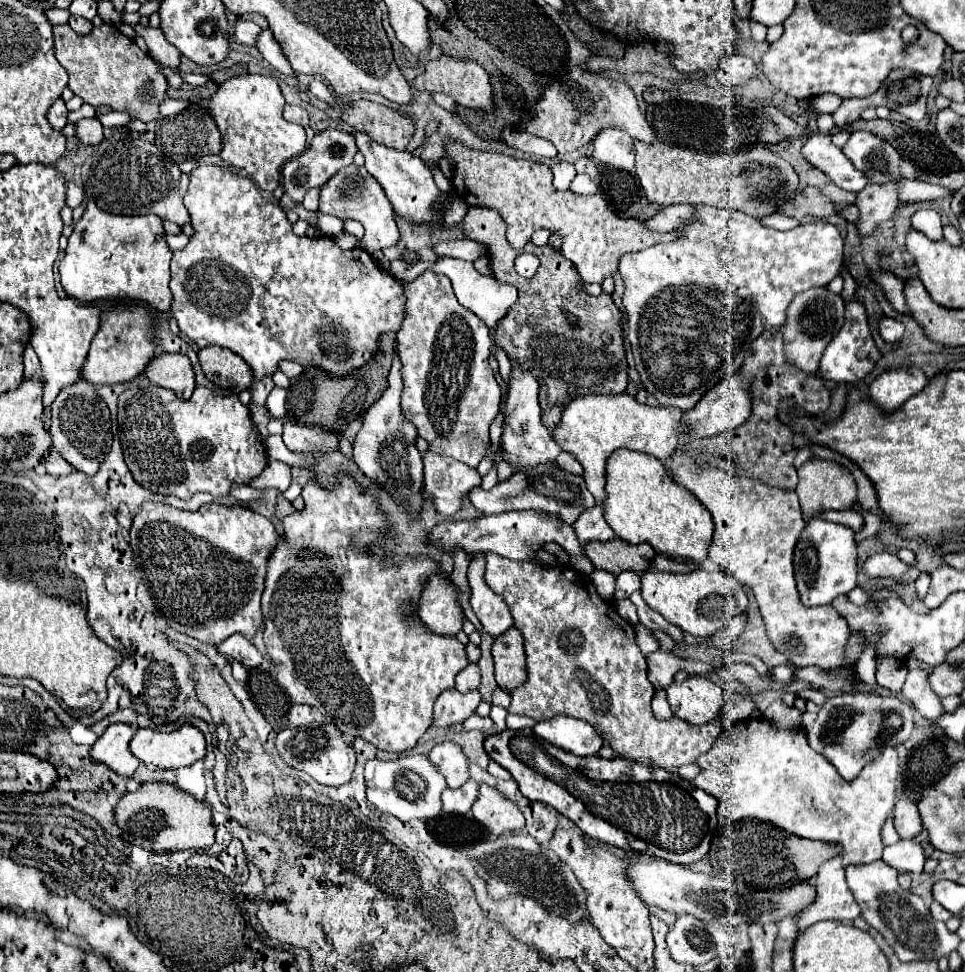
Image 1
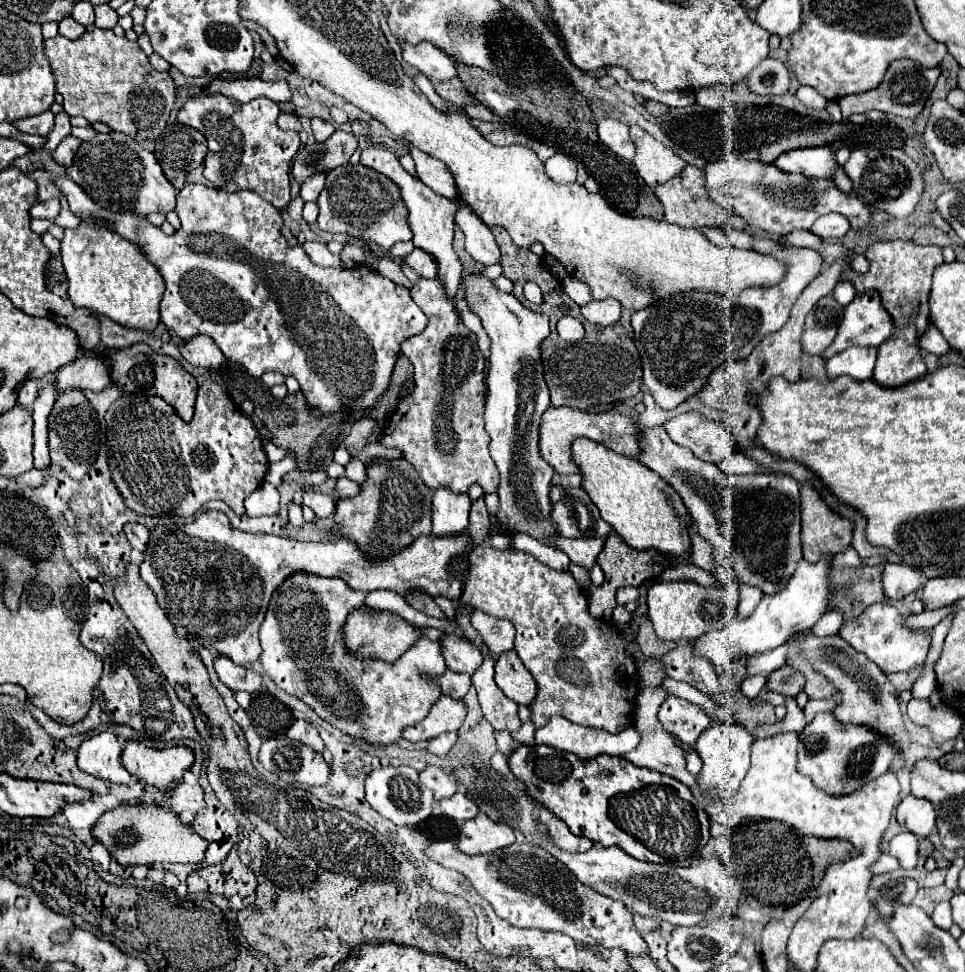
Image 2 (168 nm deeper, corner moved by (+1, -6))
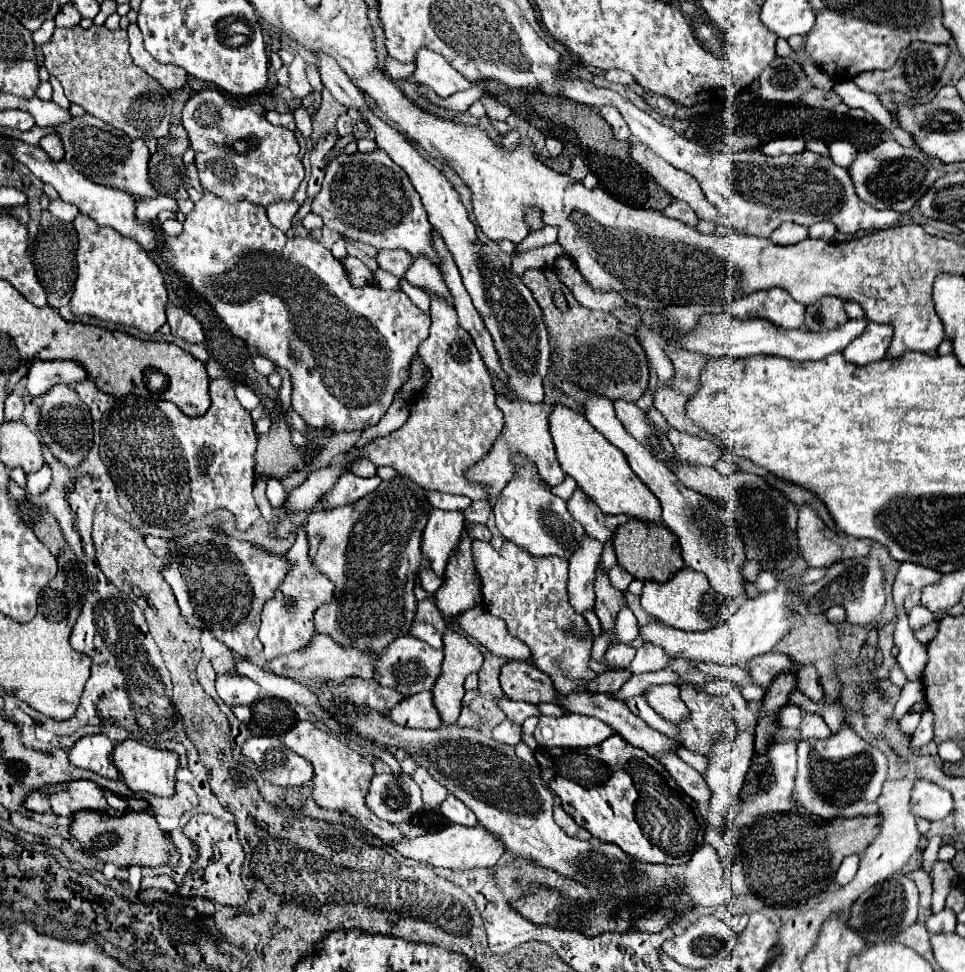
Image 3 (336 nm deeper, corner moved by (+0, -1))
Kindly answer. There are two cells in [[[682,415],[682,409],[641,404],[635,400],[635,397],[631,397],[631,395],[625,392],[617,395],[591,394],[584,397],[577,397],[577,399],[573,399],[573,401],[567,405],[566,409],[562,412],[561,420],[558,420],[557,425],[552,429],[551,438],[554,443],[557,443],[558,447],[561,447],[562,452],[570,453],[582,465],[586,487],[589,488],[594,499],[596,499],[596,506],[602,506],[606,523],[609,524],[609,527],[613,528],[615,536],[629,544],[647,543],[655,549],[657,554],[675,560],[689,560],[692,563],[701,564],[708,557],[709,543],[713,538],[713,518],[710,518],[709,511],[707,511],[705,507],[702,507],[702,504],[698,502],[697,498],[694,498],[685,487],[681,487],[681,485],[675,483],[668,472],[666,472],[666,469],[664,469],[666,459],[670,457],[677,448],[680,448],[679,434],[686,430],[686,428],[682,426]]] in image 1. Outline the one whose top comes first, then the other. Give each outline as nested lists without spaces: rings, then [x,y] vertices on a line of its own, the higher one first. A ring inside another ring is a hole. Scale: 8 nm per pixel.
[[[624,393],[617,395],[587,395],[573,399],[563,410],[561,420],[552,429],[551,438],[562,452],[570,453],[584,469],[586,487],[596,499],[596,506],[603,506],[606,497],[604,473],[609,455],[617,449],[653,455],[666,462],[679,445],[682,426],[682,409],[650,406],[638,403],[635,397]]]
[[[625,448],[613,451],[606,461],[604,473],[606,497],[602,508],[606,523],[613,528],[615,536],[626,543],[647,543],[657,554],[701,564],[708,557],[709,543],[713,538],[713,518],[710,518],[709,511],[702,507],[697,498],[694,498],[685,487],[673,481],[664,468],[665,463],[653,455],[628,451]]]

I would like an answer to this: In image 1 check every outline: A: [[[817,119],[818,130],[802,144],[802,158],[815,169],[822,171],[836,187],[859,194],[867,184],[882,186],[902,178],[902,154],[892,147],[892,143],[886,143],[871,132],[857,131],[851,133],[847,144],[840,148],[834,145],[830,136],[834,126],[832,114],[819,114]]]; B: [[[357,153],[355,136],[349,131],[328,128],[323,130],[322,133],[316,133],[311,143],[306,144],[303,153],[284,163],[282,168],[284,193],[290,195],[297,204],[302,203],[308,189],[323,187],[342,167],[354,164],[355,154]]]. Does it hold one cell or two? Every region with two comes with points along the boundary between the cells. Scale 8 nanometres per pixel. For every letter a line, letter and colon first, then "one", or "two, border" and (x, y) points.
A: two, border (842, 148), (841, 150), (844, 155), (864, 175), (869, 183)
B: one

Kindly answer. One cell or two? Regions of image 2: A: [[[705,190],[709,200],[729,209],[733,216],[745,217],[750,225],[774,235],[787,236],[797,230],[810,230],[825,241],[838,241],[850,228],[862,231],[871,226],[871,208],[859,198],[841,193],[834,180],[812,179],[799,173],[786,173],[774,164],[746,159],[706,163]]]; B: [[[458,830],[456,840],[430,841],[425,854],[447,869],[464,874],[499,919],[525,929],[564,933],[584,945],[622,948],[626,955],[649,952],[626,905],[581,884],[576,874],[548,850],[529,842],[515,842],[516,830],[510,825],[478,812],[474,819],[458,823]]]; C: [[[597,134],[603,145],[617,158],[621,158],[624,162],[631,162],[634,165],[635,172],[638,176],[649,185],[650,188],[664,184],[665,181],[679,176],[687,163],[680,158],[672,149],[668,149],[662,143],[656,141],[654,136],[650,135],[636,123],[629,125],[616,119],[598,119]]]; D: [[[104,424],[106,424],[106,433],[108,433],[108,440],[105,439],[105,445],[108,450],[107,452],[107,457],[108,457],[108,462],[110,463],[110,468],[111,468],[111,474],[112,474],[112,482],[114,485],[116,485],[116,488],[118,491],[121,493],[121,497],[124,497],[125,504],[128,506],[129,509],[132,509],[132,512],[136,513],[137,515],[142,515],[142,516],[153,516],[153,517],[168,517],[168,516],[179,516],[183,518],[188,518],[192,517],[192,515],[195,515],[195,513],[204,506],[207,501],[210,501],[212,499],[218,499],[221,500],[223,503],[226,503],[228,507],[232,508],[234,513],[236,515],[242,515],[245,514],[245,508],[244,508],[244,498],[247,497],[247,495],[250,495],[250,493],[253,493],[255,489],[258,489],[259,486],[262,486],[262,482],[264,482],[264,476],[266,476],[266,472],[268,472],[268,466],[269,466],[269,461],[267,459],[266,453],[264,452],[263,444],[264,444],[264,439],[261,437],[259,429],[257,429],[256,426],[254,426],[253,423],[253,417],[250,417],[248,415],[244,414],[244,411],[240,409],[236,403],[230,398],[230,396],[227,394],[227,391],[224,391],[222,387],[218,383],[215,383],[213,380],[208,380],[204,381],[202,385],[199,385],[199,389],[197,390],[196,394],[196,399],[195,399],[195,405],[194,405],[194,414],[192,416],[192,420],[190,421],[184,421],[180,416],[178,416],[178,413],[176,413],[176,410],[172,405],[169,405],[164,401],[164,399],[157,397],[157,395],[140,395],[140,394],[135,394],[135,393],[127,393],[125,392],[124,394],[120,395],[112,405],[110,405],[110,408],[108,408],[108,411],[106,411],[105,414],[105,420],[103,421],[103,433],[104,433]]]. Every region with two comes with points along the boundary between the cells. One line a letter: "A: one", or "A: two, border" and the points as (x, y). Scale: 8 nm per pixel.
A: two, border (851, 227), (848, 219), (840, 212), (828, 212), (820, 216), (809, 229)
B: two, border (456, 840), (456, 846), (468, 854), (491, 852), (515, 842)
C: two, border (629, 125), (628, 133), (634, 146), (632, 162)
D: one

